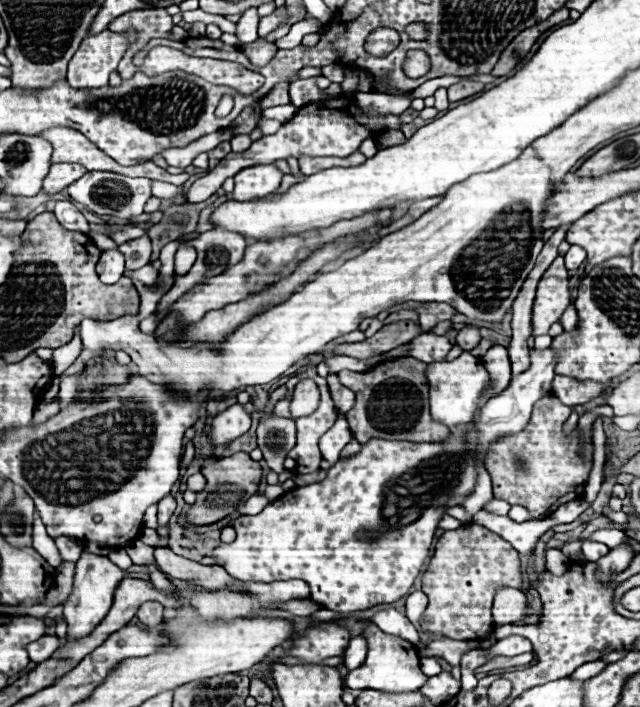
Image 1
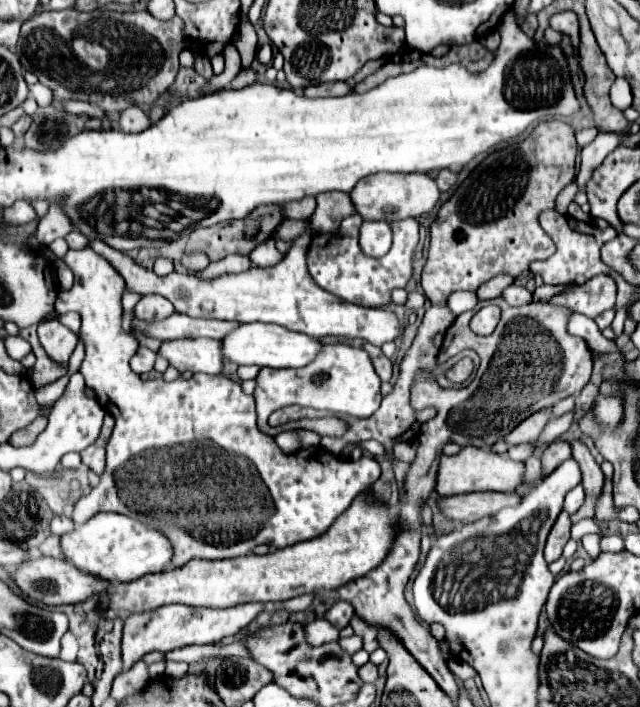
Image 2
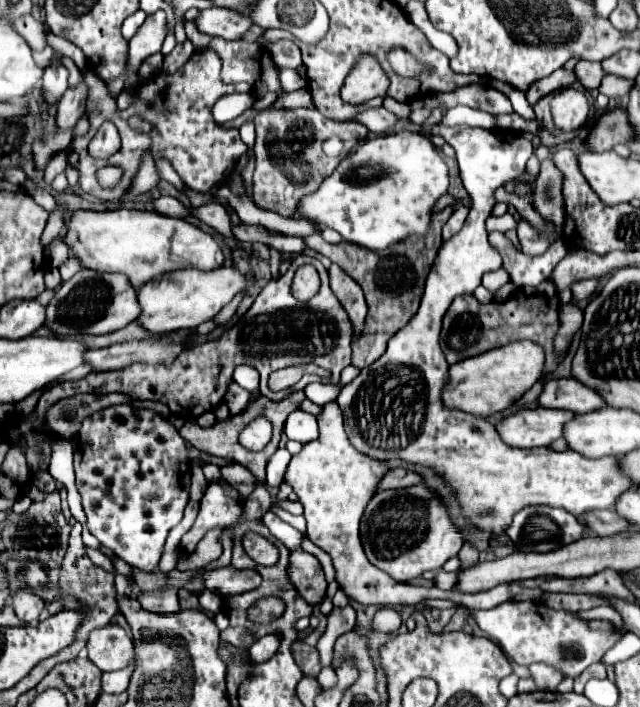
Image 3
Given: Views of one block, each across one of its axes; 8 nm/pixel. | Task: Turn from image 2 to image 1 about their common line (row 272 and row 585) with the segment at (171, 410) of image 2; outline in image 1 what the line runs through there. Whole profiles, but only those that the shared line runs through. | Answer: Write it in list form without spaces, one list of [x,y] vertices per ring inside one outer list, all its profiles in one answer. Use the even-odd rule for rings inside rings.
[[[82,552],[80,560],[76,562],[76,576],[74,576],[72,594],[64,602],[64,618],[68,622],[68,640],[66,642],[78,640],[82,636],[88,636],[102,622],[102,618],[110,610],[110,604],[112,604],[112,598],[114,598],[114,590],[118,588],[118,584],[124,578],[126,578],[126,570],[120,570],[106,556],[96,556],[96,554]]]

